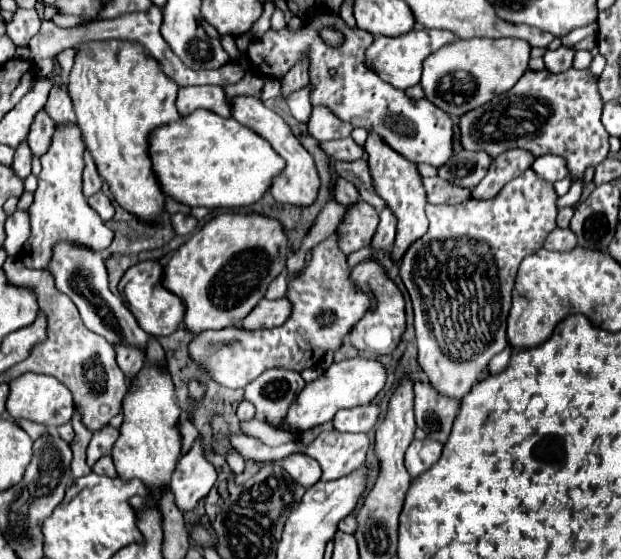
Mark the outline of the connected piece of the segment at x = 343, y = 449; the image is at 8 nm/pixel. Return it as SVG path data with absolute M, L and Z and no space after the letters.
M338 430L318 434L308 446L298 444L298 452L304 452L320 464L320 480L324 482L338 480L358 470L366 460L368 448L370 440L366 434L340 434Z

